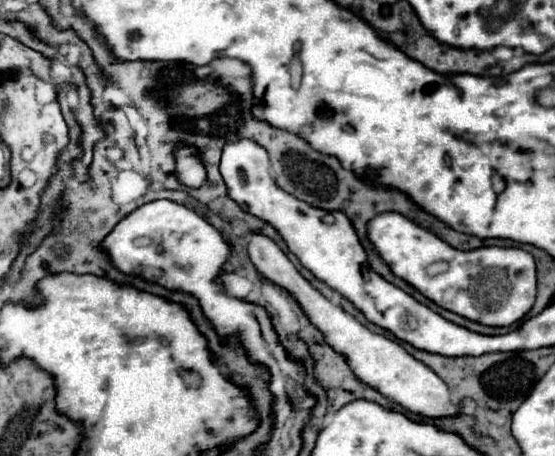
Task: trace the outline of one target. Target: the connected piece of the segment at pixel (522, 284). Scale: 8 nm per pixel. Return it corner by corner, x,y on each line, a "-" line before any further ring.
383,212
369,220
367,238
397,278
403,278
437,306
473,322
485,326
511,326
521,320
535,302
535,260
521,248
487,246
463,252
451,248
445,240
399,212

